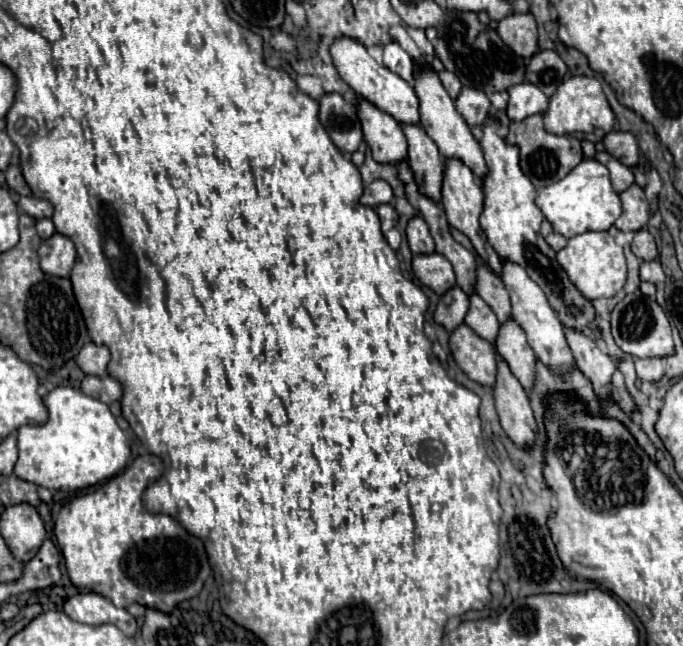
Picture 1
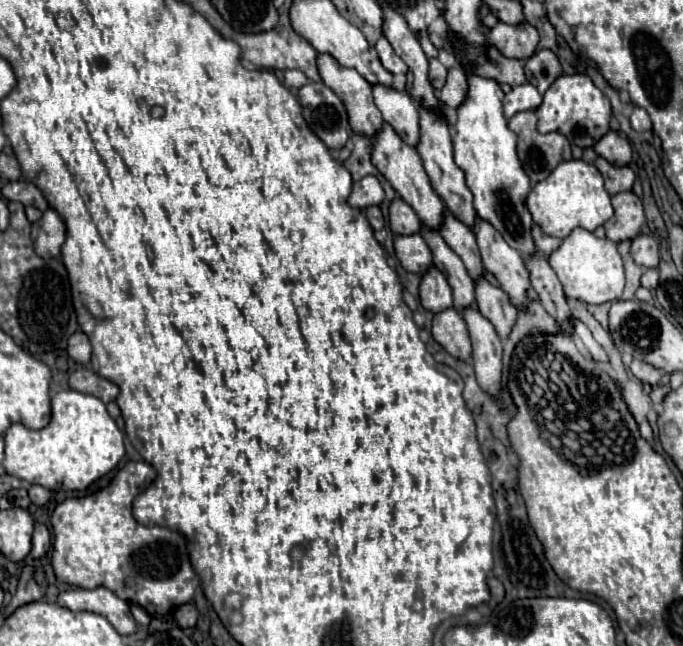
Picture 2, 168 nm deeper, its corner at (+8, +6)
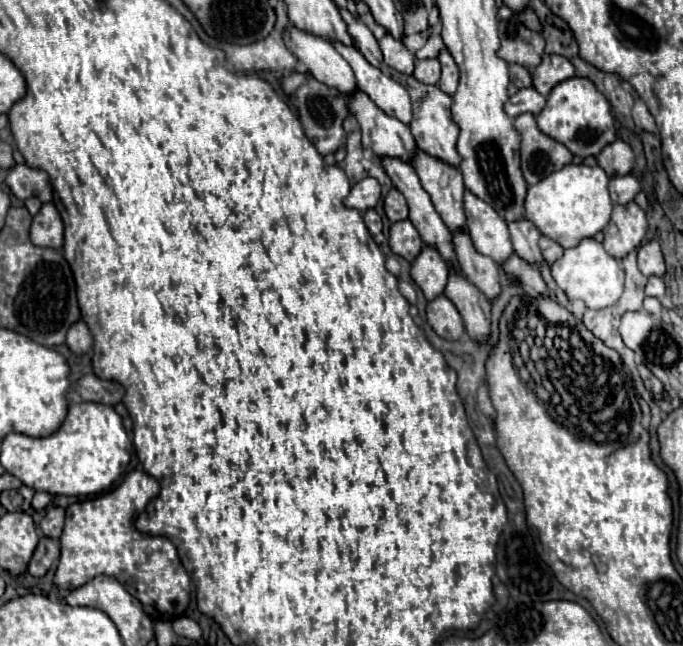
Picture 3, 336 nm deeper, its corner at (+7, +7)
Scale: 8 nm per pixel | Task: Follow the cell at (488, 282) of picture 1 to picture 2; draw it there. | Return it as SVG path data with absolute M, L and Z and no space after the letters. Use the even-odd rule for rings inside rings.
M444 208L444 220L440 224L440 234L446 240L446 244L462 258L468 274L476 280L482 274L482 260L480 260L474 232Z

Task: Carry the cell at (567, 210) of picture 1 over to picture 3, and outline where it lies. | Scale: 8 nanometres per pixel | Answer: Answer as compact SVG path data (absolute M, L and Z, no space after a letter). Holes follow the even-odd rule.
M565 165L563 169L551 173L537 185L527 189L525 197L525 219L529 219L543 235L557 241L561 247L573 247L585 237L593 237L611 219L611 199L607 189L609 177L595 165Z

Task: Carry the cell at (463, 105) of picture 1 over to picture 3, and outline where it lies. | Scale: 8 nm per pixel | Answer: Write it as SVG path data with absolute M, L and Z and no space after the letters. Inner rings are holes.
M449 51L439 53L439 63L441 63L441 79L439 79L439 89L447 95L455 95L457 85L459 85L459 67L455 65L453 57Z

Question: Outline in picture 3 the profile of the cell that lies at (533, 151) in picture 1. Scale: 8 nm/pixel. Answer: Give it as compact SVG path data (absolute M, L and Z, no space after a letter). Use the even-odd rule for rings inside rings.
M523 113L515 117L513 125L521 135L521 171L529 185L539 183L553 171L571 163L571 151L563 143L541 133L535 115Z

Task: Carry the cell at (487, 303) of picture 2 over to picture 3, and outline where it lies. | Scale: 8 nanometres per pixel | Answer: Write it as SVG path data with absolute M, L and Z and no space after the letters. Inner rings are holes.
M453 235L455 241L455 251L457 259L461 265L463 275L467 277L469 283L473 283L485 297L487 301L493 301L501 295L501 281L499 281L499 269L497 263L481 253L475 251L469 235Z

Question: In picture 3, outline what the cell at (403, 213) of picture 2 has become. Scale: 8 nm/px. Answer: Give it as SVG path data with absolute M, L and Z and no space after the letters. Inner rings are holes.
M391 189L385 197L385 215L389 217L391 223L405 221L409 217L409 205L397 189Z

